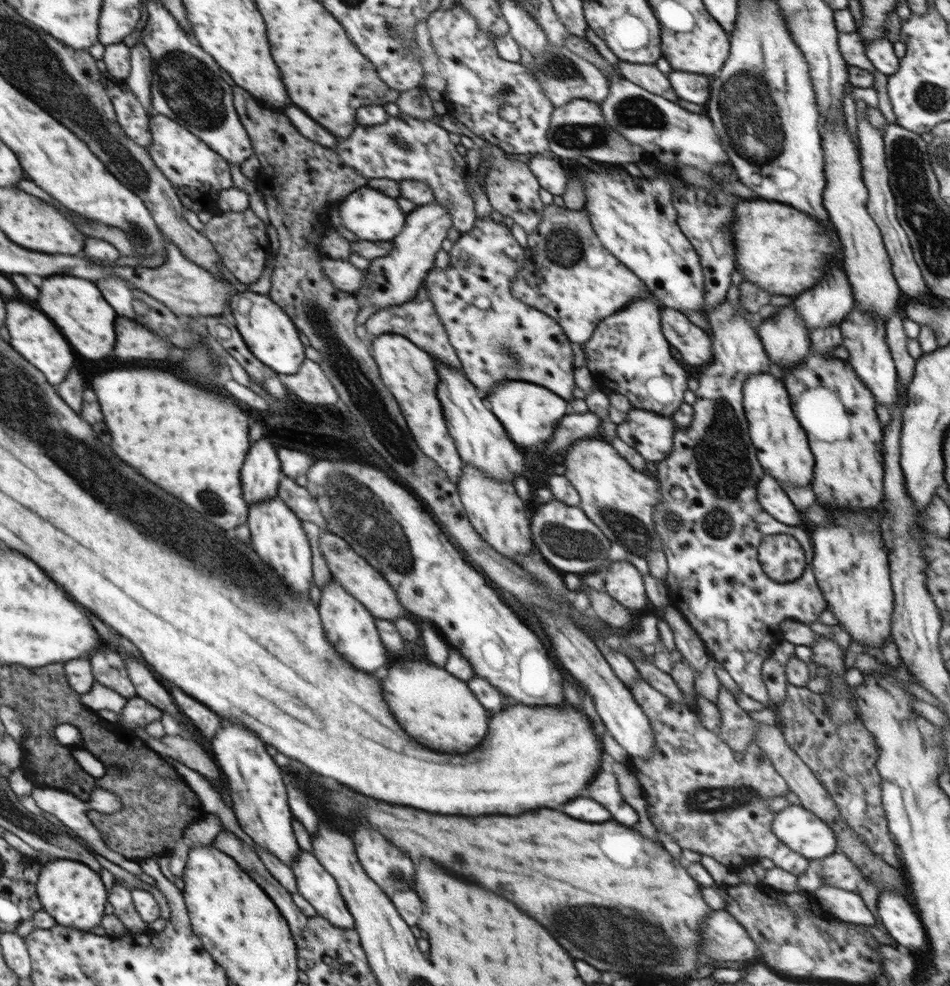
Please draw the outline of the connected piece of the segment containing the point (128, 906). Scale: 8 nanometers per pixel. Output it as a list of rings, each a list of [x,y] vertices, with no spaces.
[[[115,881],[110,891],[110,904],[114,906],[113,914],[116,915],[129,932],[144,933],[148,931],[147,922],[141,919],[135,909],[131,891]]]

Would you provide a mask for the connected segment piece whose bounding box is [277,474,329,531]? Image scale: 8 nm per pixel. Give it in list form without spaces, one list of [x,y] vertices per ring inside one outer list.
[[[282,474],[277,495],[294,511],[301,521],[310,521],[318,525],[322,531],[327,530],[317,498],[308,492],[307,487],[296,484],[292,478]]]

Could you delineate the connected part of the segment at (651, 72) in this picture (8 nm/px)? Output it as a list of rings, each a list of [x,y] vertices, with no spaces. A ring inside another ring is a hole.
[[[619,60],[619,68],[617,70],[624,79],[652,94],[661,95],[662,98],[666,98],[674,103],[680,101],[680,98],[674,92],[674,88],[670,86],[668,78],[654,64],[634,64]]]

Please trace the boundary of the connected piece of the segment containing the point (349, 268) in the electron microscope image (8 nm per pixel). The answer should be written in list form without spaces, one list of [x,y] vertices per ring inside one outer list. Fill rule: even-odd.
[[[324,258],[321,260],[321,269],[338,290],[354,293],[356,290],[367,286],[365,284],[366,269],[358,270],[349,259]]]

